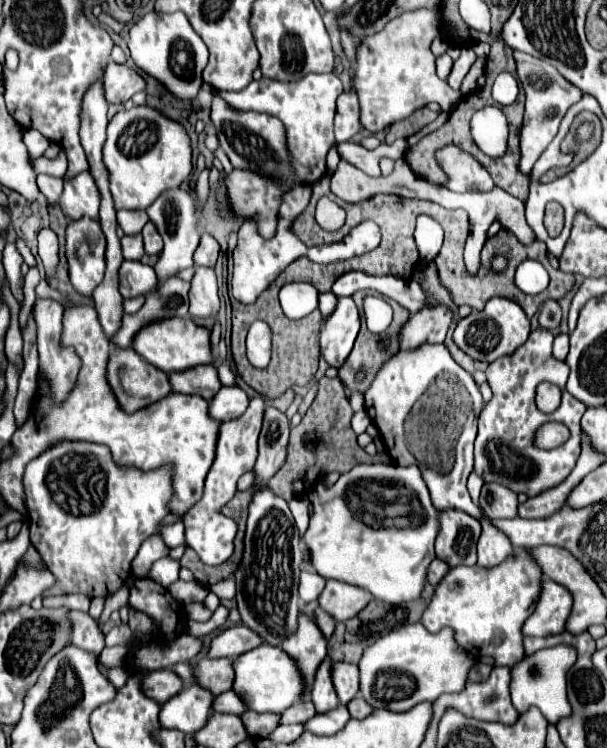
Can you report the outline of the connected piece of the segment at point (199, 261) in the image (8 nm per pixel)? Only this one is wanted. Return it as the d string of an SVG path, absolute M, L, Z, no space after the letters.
M202 234L202 240L200 240L200 246L194 254L194 262L196 266L214 266L216 260L218 260L218 254L220 254L220 244L214 236L210 234Z

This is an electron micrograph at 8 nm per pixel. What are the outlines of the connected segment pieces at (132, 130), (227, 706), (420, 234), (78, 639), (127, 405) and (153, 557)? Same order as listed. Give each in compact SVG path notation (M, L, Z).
M148 104L120 110L108 124L104 164L110 170L110 192L116 210L144 210L166 188L180 186L192 174L190 136L180 122Z
M228 690L220 696L216 696L212 708L214 708L214 712L232 712L238 716L248 710L246 704L242 704L242 700L238 700L238 694L234 694L234 690Z
M418 216L414 238L424 262L432 262L442 246L442 226L430 216Z
M68 612L68 620L70 620L72 632L74 632L72 642L94 654L100 654L104 648L104 634L100 632L96 620L92 620L84 612Z
M132 348L122 350L122 362L124 370L120 384L126 392L126 398L118 400L126 412L140 410L142 406L150 406L152 402L172 394L168 374L146 364L146 360L142 360L142 356L138 356Z
M150 536L150 538L142 544L138 556L134 558L132 572L134 572L136 576L140 576L140 578L146 578L146 574L148 574L150 568L152 568L152 564L154 564L156 560L168 556L168 552L170 552L170 550L166 548L166 544L162 542L160 536Z

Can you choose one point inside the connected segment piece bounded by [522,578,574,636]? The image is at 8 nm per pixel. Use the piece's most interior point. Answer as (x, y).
(549, 617)

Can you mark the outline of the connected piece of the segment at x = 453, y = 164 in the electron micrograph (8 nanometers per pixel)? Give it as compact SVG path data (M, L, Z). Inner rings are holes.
M456 146L438 150L438 162L450 176L448 188L452 192L490 192L490 188L494 188L490 174L472 156Z

